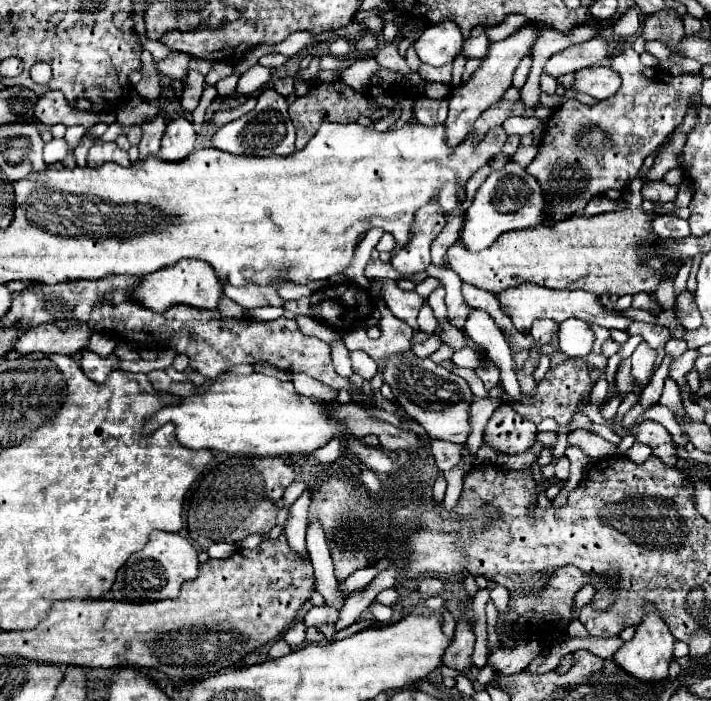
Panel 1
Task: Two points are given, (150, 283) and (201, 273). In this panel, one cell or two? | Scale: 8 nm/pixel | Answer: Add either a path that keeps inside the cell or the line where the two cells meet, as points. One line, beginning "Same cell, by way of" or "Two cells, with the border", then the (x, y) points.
Same cell, by way of (178, 293), (192, 283)

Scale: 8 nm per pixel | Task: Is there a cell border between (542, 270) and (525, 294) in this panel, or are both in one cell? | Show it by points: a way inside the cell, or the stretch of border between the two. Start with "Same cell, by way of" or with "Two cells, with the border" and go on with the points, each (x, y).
Two cells, with the border (497, 295), (507, 290), (507, 288), (516, 288), (521, 284), (531, 283), (555, 290), (585, 290), (585, 292), (595, 293), (600, 297)

